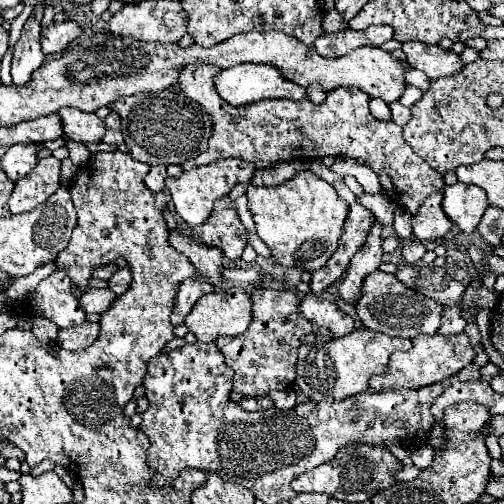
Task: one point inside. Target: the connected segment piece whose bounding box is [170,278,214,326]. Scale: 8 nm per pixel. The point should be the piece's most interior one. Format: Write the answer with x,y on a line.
190,290

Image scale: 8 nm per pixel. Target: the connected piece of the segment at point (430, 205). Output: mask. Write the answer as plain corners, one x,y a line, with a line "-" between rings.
432,192
420,206
418,214
412,216
414,236
418,240
438,240
452,230
452,222
442,210
442,192

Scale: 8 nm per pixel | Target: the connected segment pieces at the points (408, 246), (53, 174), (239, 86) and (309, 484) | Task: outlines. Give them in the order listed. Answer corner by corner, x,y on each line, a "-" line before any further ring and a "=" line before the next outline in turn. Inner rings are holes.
404,242
402,244
402,256
406,262
418,262
426,252
428,250
422,242
=
48,156
20,178
8,200
12,214
22,214
44,204
60,188
60,160
=
238,64
234,68
222,70
216,76
216,90
218,94
232,106
246,106
264,98
288,98
288,100
302,100
308,96
306,88
300,84
292,84
278,68
272,68
272,64
=
352,444
340,448
340,452
328,464
320,464
318,468
304,472
292,482
296,492
324,492
336,500
344,502
364,502
372,494
390,488
396,484
396,472
402,470
404,464
386,448
372,448
366,444

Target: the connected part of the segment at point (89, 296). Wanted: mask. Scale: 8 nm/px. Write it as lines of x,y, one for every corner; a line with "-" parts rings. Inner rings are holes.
104,288
104,290
84,292
78,302
84,308
84,312
88,312
88,314
102,314
112,306
114,300
116,300
116,294
110,288

